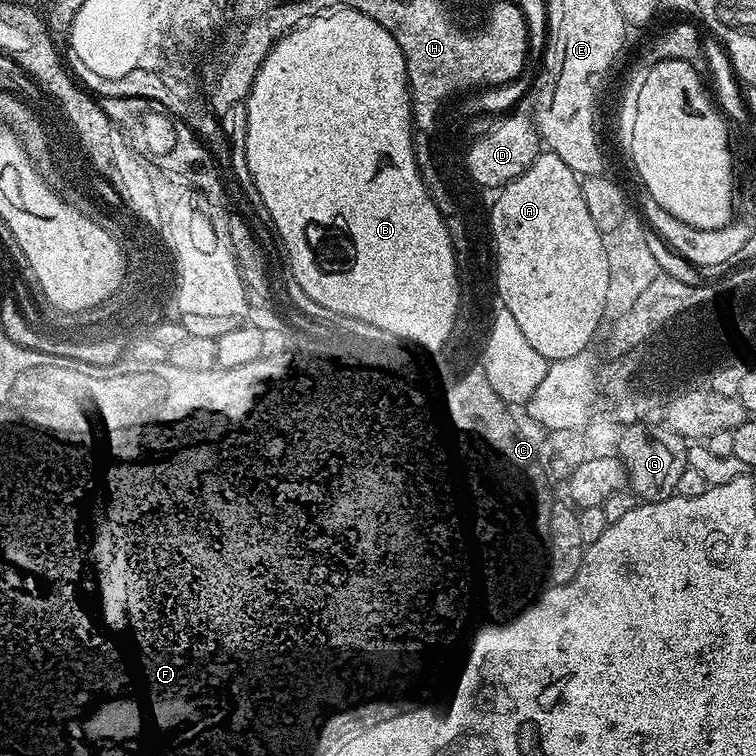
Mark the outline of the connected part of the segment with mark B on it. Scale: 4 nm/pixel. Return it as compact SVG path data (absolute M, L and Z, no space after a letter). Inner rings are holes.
M337 8L337 9L335 9L335 10L333 10L333 11L331 11L331 12L329 12L329 13L327 13L327 14L321 14L321 15L319 15L319 16L313 16L313 17L312 17L312 19L311 19L311 20L306 20L306 21L304 21L304 23L302 23L302 24L297 24L297 25L296 25L296 27L295 27L295 28L293 28L293 29L292 29L292 31L291 31L291 32L288 32L288 33L287 33L287 34L286 34L286 35L284 35L284 37L282 37L282 39L281 39L281 40L280 40L280 41L278 41L278 42L277 42L277 44L275 44L275 45L274 45L274 46L273 46L273 47L272 47L272 49L270 49L270 50L269 50L269 51L268 51L268 57L266 57L266 59L264 59L264 60L263 60L263 61L262 61L262 63L261 63L261 64L260 64L260 69L259 69L259 70L258 70L258 74L257 74L257 75L256 75L256 77L255 77L255 78L254 78L254 82L253 82L253 83L252 83L252 89L251 89L251 90L250 90L250 91L248 91L248 99L247 99L247 101L246 101L246 103L247 103L247 105L248 105L248 129L247 129L247 130L246 130L246 162L247 162L247 163L248 163L248 165L249 165L249 166L250 166L250 174L251 174L251 175L252 175L252 177L253 177L253 178L254 178L254 186L255 186L255 187L256 187L256 190L255 190L255 195L256 195L256 196L257 196L257 197L259 197L259 196L260 196L260 200L261 200L261 202L262 202L262 203L264 203L264 208L265 208L265 210L266 210L266 211L268 211L268 216L269 216L269 218L270 218L270 219L272 219L272 224L273 224L273 225L272 225L272 224L271 224L271 227L272 227L272 228L273 228L273 229L274 229L274 232L275 232L275 228L274 228L274 227L276 227L276 232L277 232L277 234L278 234L278 235L280 235L280 240L281 240L281 242L282 242L282 243L284 243L284 248L285 248L285 250L286 250L286 251L288 251L288 264L289 264L289 266L288 266L288 268L289 268L289 269L290 269L290 272L291 272L291 273L292 273L292 275L294 275L294 277L296 277L296 279L297 279L297 280L298 280L298 283L299 283L299 285L301 285L301 286L302 286L302 290L303 290L303 291L304 291L304 292L305 292L305 293L306 293L306 294L308 294L308 295L309 295L309 296L310 296L310 298L314 298L314 300L315 300L315 302L318 302L318 303L321 303L321 304L322 304L322 306L323 306L323 307L324 307L324 308L326 308L326 309L328 309L328 310L332 310L332 311L333 311L333 312L334 312L334 313L336 313L336 314L337 314L337 315L341 315L341 316L351 316L351 317L352 317L352 318L362 318L362 319L363 319L363 320L373 320L373 322L374 322L374 323L375 323L375 324L377 324L377 326L378 326L378 327L379 327L379 328L388 328L388 333L389 333L389 334L398 334L398 335L403 335L403 334L405 334L405 335L406 335L406 336L412 336L412 338L413 338L413 339L414 339L414 341L422 341L422 342L426 342L426 343L428 343L428 344L432 344L432 345L433 345L433 346L434 346L434 345L436 345L436 344L441 344L441 342L443 342L443 340L444 340L444 337L446 337L446 336L448 336L448 330L449 330L449 327L450 327L450 325L451 325L451 308L456 308L456 304L455 304L455 302L454 302L454 301L453 301L453 300L454 300L454 290L453 290L453 280L452 280L452 279L451 279L451 276L452 276L452 272L453 272L453 269L451 269L451 263L453 263L453 262L454 262L454 256L453 256L453 255L452 255L452 252L451 252L451 250L450 250L450 249L449 249L449 248L448 248L448 236L444 236L444 227L443 227L443 226L441 226L441 224L440 224L440 216L436 216L436 212L432 212L432 204L428 204L428 196L424 196L424 191L426 191L426 189L427 189L427 186L426 186L426 184L424 184L424 182L423 182L423 178L422 178L422 177L421 177L421 176L420 176L420 170L419 170L419 167L418 167L418 166L417 166L417 164L416 164L416 154L415 154L415 152L414 152L414 146L413 146L413 145L412 145L412 137L413 137L413 133L414 133L414 126L412 126L412 100L413 100L413 101L414 101L414 96L413 96L413 93L412 93L412 92L411 92L411 91L410 91L410 85L409 85L409 83L408 83L408 62L407 62L407 60L405 60L405 58L404 58L404 52L403 52L403 51L402 51L402 49L400 49L400 47L399 47L399 46L398 46L398 42L397 42L397 41L396 41L396 39L394 39L394 37L392 37L392 35L390 35L390 34L389 34L389 32L387 32L387 30L386 30L386 29L384 29L384 28L383 28L383 27L382 27L382 26L378 26L378 22L374 22L374 18L366 18L366 14L362 14L362 13L361 13L361 12L355 12L355 11L354 11L354 10L350 10L350 9L349 9L349 8Z

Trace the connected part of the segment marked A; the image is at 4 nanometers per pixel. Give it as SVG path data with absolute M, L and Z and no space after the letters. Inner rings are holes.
M544 150L521 176L514 178L499 189L498 195L490 204L496 210L496 240L500 240L500 293L504 295L504 300L508 300L510 314L514 322L518 322L522 334L526 334L526 342L530 342L530 346L534 346L538 354L542 354L550 361L568 359L585 351L589 347L587 344L595 338L596 331L598 331L597 336L601 331L600 319L603 321L606 316L605 306L610 286L610 269L607 265L606 251L603 249L603 235L598 230L598 226L594 226L586 210L586 202L582 199L580 185L581 181L576 173L570 170L570 166L566 166L566 162L562 162L562 158L558 158L553 152Z

